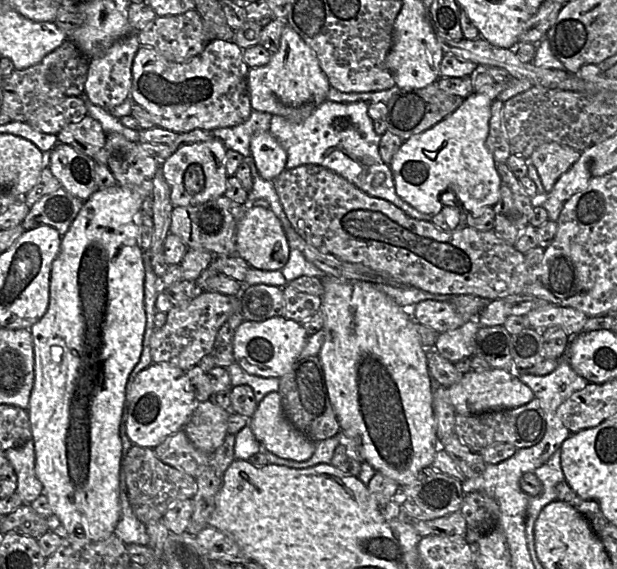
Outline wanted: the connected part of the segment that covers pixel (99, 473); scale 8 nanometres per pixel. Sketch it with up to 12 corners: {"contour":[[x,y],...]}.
{"contour":[[143,199],[84,201],[29,329],[35,472],[62,538],[120,519],[146,328]]}

